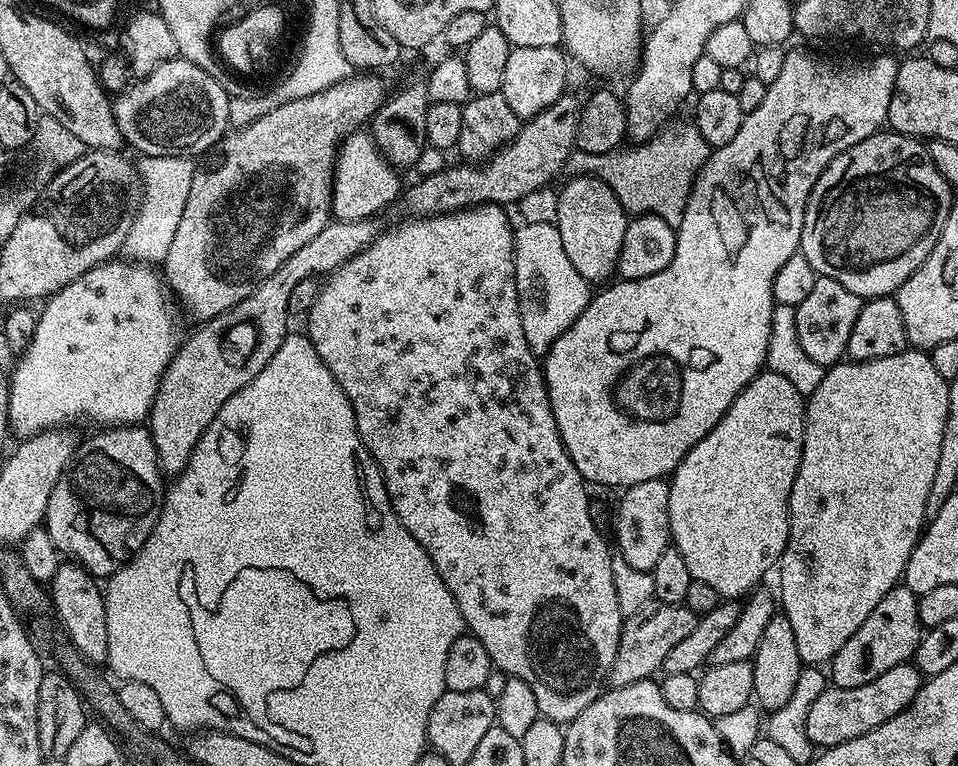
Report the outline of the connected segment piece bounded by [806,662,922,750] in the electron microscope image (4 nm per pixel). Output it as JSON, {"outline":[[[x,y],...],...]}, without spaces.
{"outline":[[[915,663],[899,664],[894,670],[886,670],[886,674],[878,674],[874,682],[866,682],[866,686],[853,688],[825,687],[822,694],[810,706],[810,714],[806,714],[806,734],[817,749],[833,748],[842,742],[850,742],[854,738],[862,738],[862,734],[870,734],[882,722],[890,722],[918,694],[922,677]]]}

